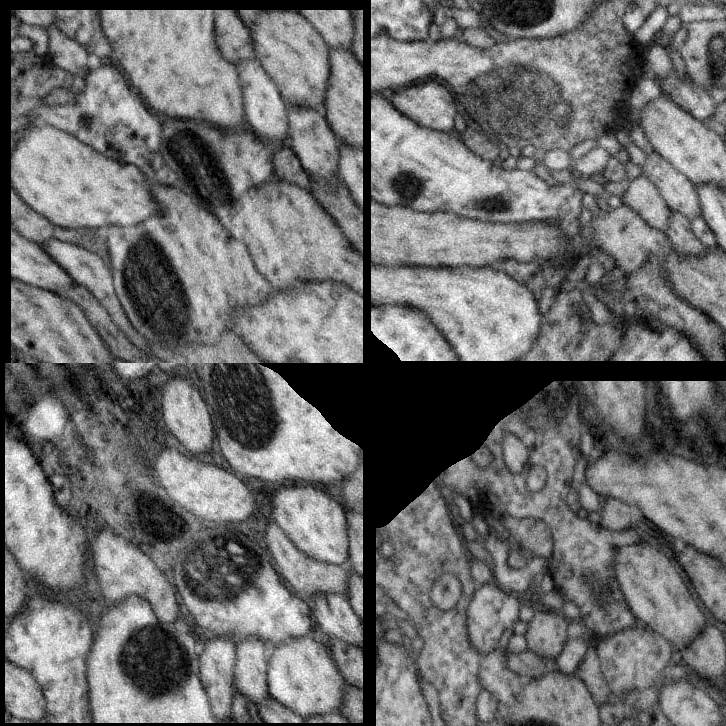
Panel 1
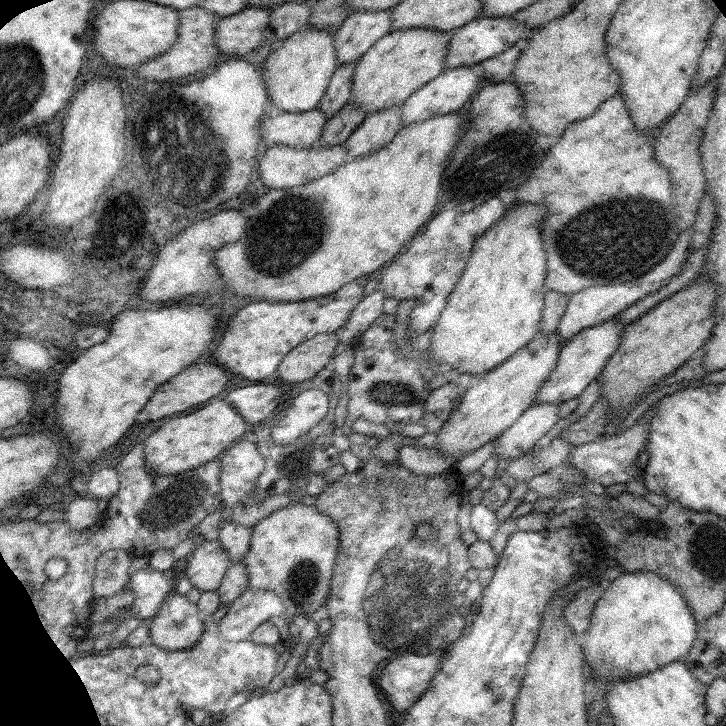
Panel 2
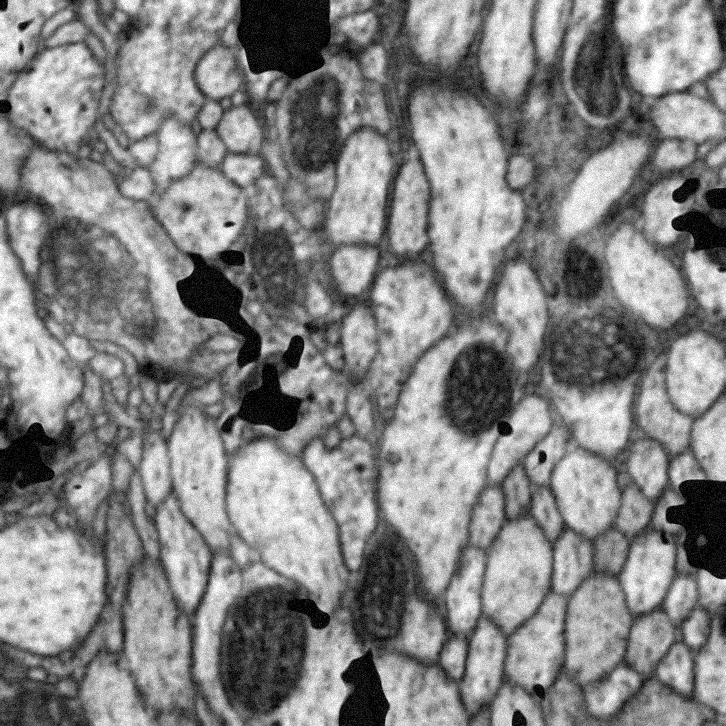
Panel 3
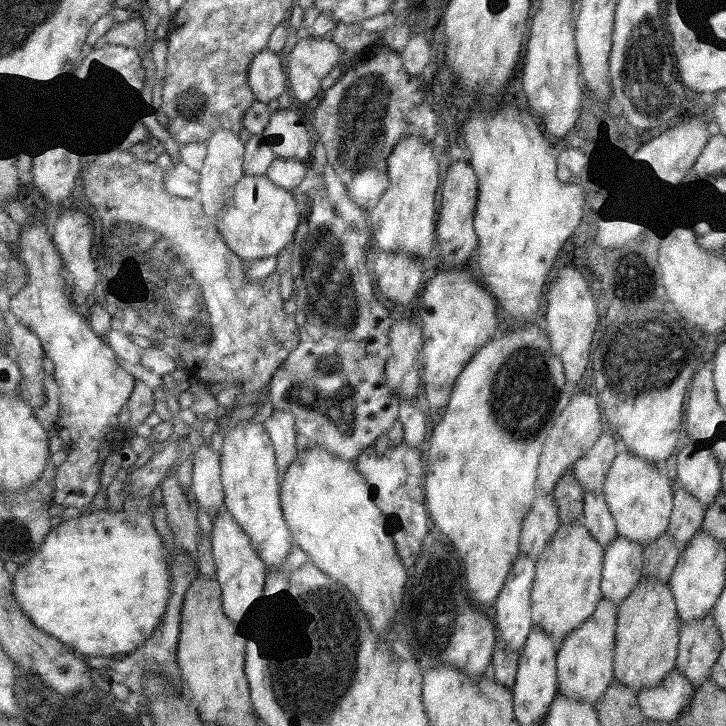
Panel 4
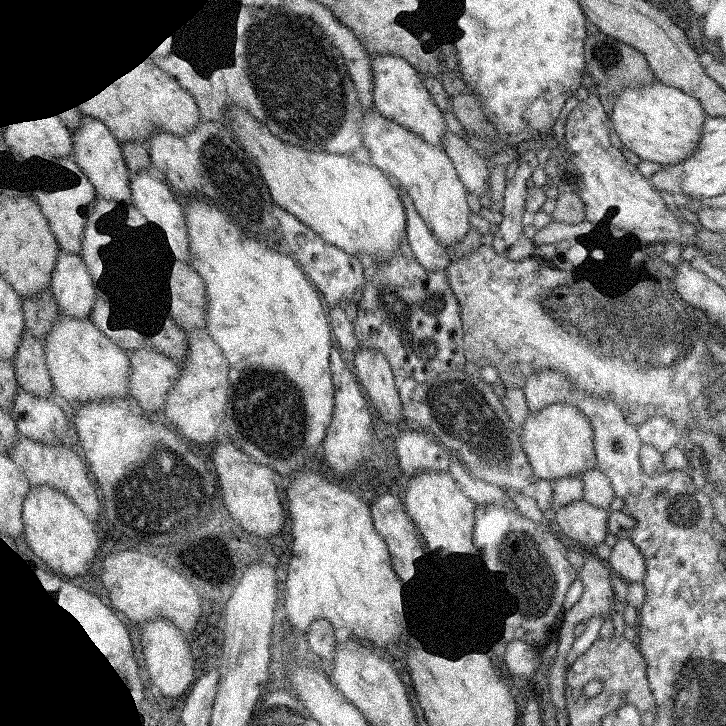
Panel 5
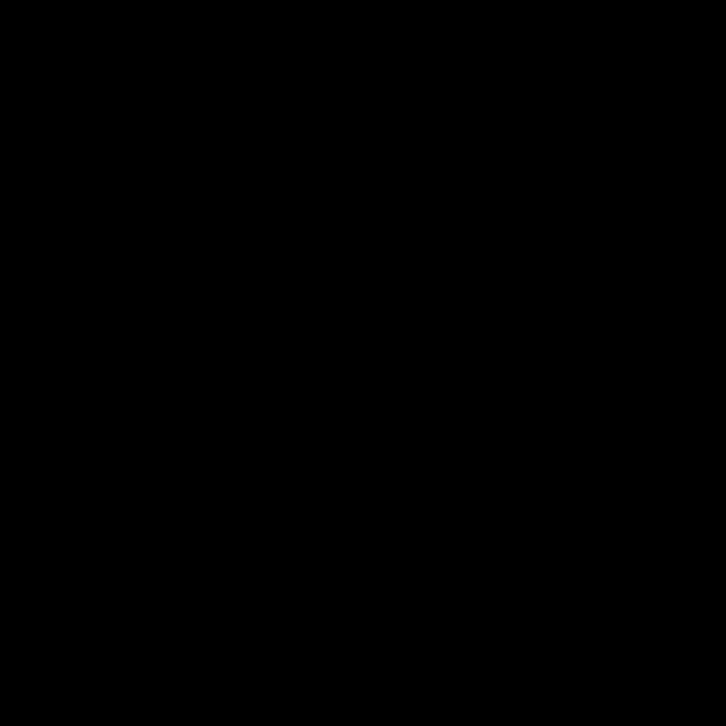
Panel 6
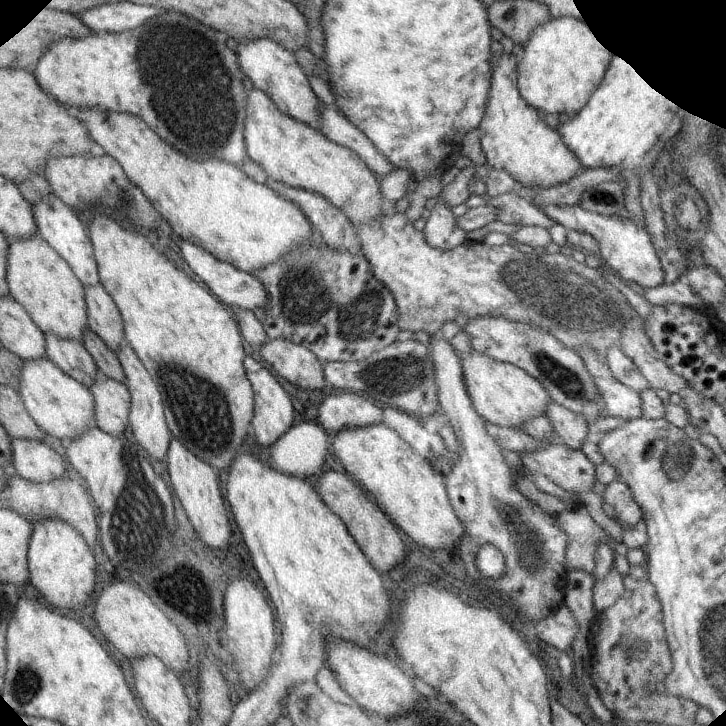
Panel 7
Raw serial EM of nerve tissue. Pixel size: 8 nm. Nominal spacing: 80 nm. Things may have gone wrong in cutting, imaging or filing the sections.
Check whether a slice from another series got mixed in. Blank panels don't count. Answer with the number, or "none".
none

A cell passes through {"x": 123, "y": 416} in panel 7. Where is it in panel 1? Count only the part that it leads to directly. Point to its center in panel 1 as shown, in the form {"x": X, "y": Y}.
{"x": 250, "y": 663}

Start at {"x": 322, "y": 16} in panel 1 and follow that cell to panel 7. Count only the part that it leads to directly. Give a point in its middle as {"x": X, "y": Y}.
{"x": 22, "y": 335}

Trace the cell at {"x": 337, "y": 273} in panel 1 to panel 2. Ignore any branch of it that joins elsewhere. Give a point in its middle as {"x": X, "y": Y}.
{"x": 568, "y": 69}

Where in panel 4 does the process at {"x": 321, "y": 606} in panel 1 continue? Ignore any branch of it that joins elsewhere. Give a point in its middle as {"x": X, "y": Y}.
{"x": 698, "y": 472}

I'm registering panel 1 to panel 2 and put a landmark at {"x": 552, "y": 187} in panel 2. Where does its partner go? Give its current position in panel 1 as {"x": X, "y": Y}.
{"x": 191, "y": 232}

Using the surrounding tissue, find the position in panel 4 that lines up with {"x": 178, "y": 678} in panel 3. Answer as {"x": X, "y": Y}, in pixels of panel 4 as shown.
{"x": 231, "y": 677}

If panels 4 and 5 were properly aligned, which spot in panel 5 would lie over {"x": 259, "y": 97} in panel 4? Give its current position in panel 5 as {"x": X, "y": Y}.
{"x": 627, "y": 545}

